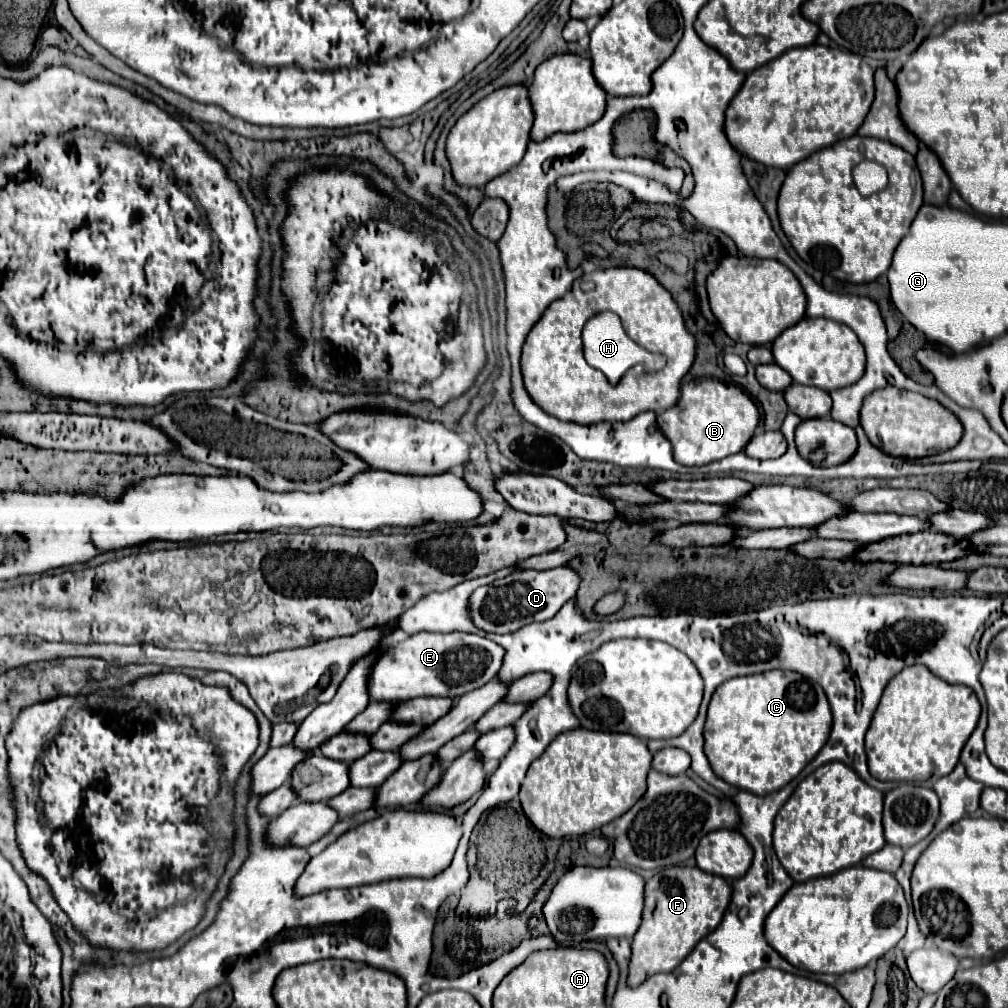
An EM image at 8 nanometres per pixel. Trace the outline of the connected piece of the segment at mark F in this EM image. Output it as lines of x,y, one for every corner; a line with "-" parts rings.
668,866
656,870
644,886
644,912
642,924
632,938
628,986
640,986
648,976
658,972
672,972
720,924
730,896
732,888
722,876
708,874
700,868

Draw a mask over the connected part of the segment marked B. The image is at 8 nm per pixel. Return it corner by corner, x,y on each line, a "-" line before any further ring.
694,378
686,382
676,406
658,414
658,426
672,444
674,460
682,466
702,466
742,452
758,420
756,404
740,386
724,384
714,378

